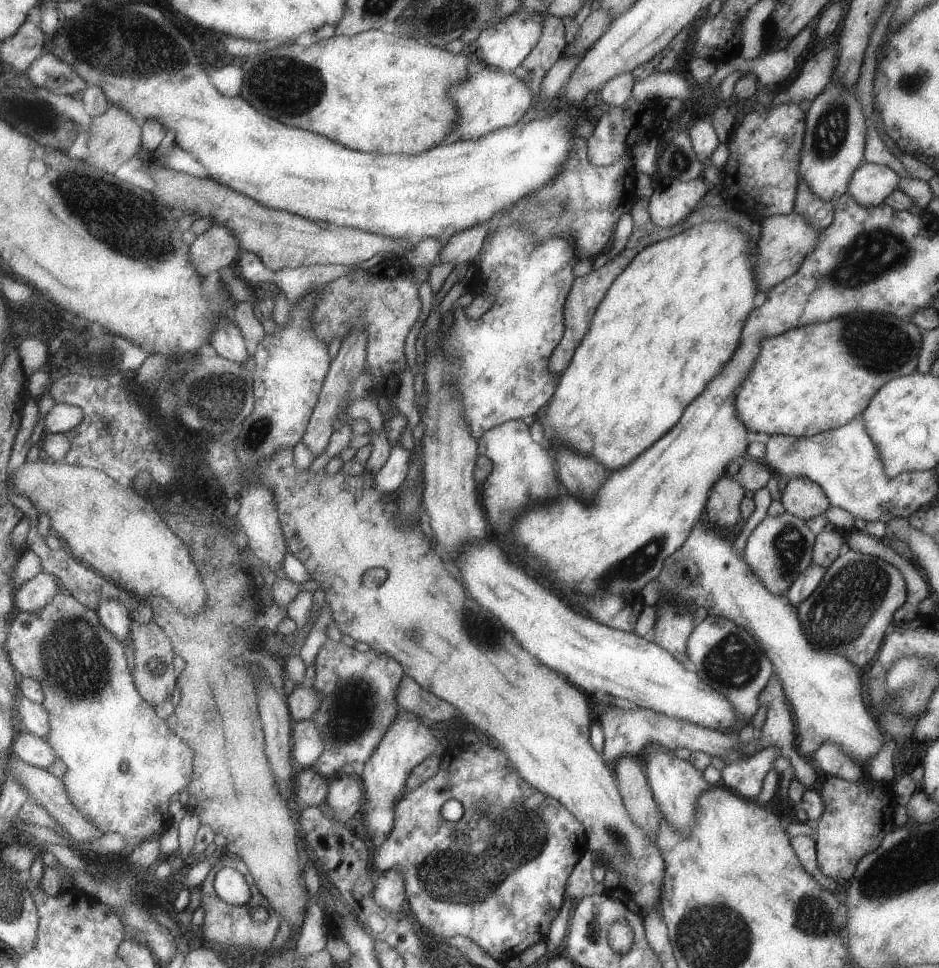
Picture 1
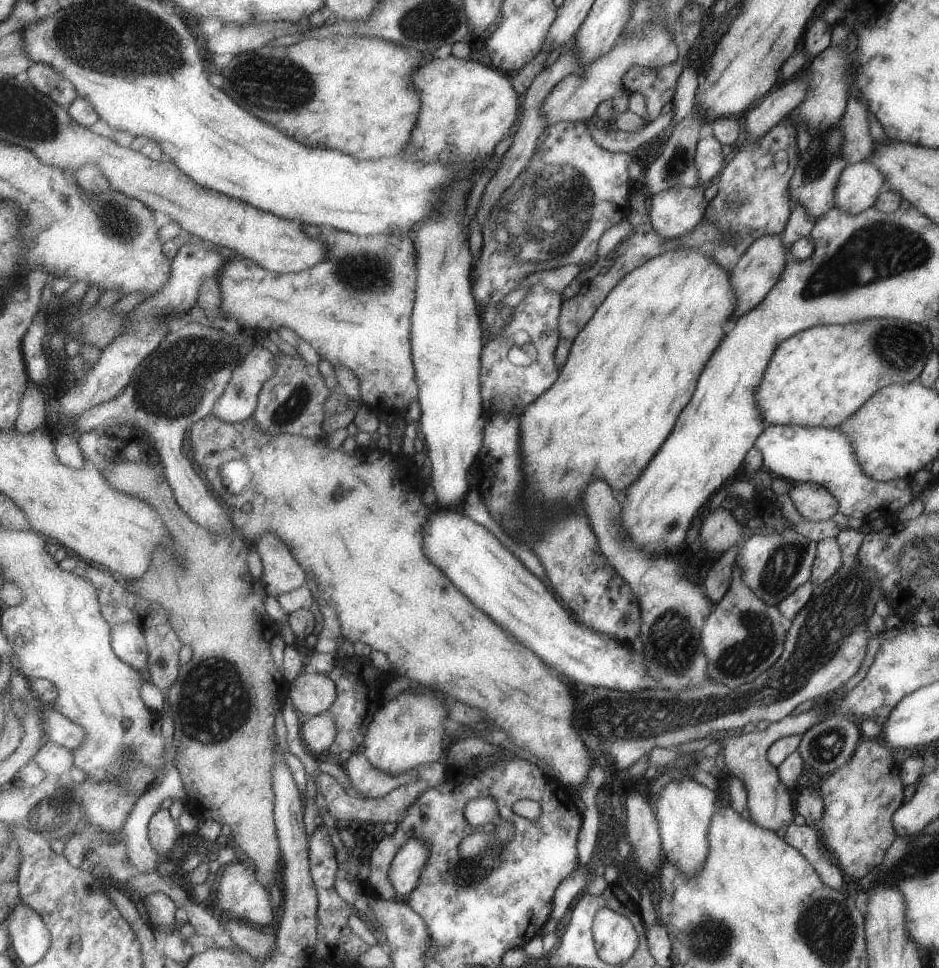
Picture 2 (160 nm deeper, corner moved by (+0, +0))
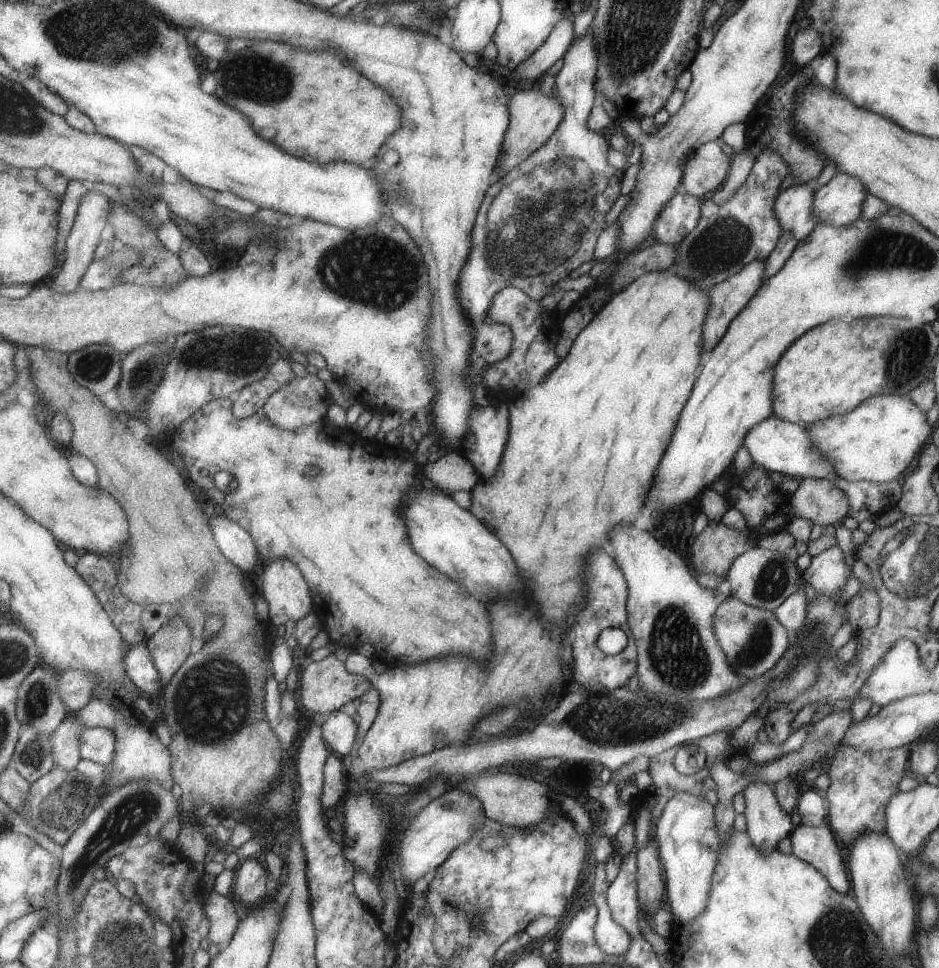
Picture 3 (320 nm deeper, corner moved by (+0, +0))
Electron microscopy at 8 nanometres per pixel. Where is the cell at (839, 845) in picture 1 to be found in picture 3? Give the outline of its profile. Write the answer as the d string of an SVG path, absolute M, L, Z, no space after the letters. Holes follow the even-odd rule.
M843 745L824 765L830 778L830 785L825 791L827 807L825 823L835 834L844 853L859 833L884 832L886 825L884 810L887 801L899 790L900 780L909 774L907 768L909 751L908 746L902 746L891 750L862 753Z

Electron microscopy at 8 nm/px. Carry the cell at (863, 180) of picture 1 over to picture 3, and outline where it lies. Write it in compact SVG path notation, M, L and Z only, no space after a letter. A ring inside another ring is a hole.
M837 173L824 185L815 186L810 213L817 223L845 227L858 219L865 197L859 180Z

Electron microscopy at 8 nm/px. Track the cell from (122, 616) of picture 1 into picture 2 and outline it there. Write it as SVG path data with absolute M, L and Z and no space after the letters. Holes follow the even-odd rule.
M133 623L113 625L113 646L116 653L148 679L149 647L145 631Z

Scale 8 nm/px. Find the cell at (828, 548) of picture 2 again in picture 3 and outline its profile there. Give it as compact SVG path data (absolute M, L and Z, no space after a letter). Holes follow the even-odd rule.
M833 545L811 556L810 563L802 570L801 576L816 594L833 599L853 574L850 563L844 560L844 554L837 545Z

